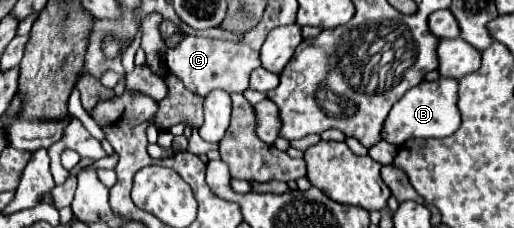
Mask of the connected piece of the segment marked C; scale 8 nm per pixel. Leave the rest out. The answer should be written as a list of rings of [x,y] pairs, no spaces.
[[[186,34],[184,40],[176,48],[168,48],[166,66],[172,74],[176,74],[190,92],[206,96],[210,90],[224,90],[244,92],[248,88],[250,72],[260,66],[260,54],[246,46],[244,42],[230,42],[230,40],[214,40],[202,36]]]

